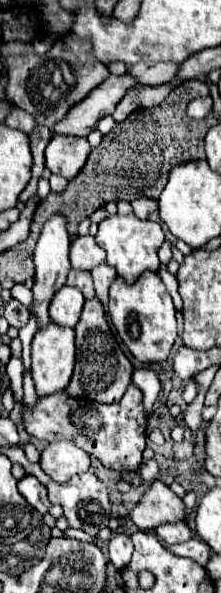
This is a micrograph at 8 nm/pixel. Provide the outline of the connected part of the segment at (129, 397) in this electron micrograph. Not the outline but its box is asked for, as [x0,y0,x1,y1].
[22,385,146,471]

